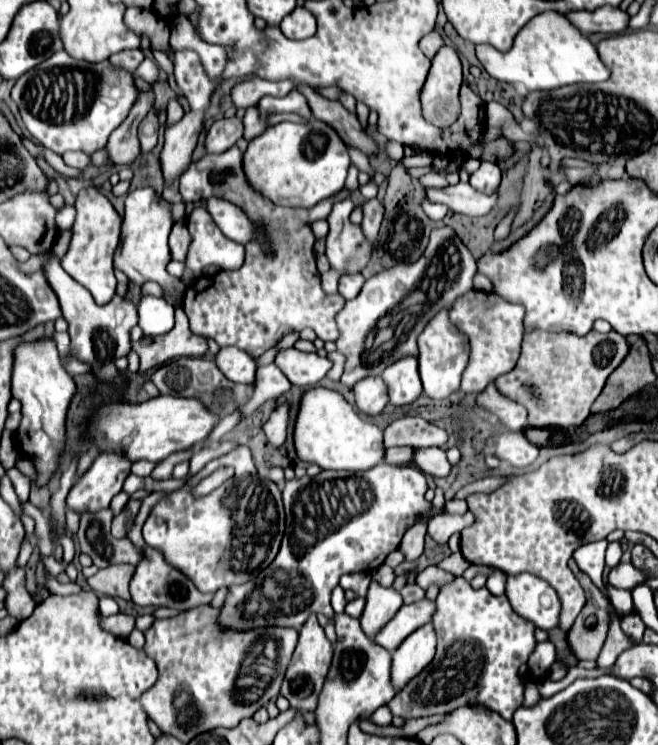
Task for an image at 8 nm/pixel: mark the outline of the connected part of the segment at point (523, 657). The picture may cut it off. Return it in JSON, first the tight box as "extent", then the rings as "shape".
{"extent":[387,577,537,721],"shape":[[[457,577],[451,585],[445,585],[435,599],[433,625],[437,631],[437,653],[435,659],[413,677],[395,697],[387,703],[393,717],[419,719],[431,715],[447,715],[465,705],[485,705],[487,709],[499,713],[503,719],[511,721],[515,709],[523,705],[525,685],[519,677],[519,667],[529,661],[529,655],[537,647],[535,625],[517,617],[513,613],[505,595],[495,597],[485,587],[473,589],[463,577]]]}

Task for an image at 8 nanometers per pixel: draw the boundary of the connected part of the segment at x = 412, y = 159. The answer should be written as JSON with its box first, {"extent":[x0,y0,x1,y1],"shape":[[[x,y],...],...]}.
{"extent":[398,152,434,168],"shape":[[[423,152],[417,153],[413,156],[404,156],[398,164],[402,164],[407,168],[412,167],[427,167],[430,166],[433,162],[434,155],[431,153]]]}

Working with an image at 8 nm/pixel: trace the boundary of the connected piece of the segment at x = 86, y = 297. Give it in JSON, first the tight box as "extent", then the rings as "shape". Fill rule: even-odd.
{"extent":[43,259,137,383],"shape":[[[47,259],[43,263],[45,279],[49,281],[51,289],[57,295],[57,301],[61,305],[61,313],[65,321],[69,323],[68,334],[71,339],[73,355],[77,355],[79,361],[89,361],[93,365],[95,375],[107,383],[121,383],[121,373],[115,369],[115,359],[127,357],[131,351],[131,329],[137,325],[137,307],[127,297],[113,297],[107,305],[97,305],[91,297],[91,293],[73,281],[61,267],[59,259]],[[121,347],[121,349],[119,349]],[[111,349],[117,349],[117,353],[111,353]]]}

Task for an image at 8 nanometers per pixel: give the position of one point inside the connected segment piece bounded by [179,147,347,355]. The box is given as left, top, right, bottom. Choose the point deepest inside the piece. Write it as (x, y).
(278, 290)

